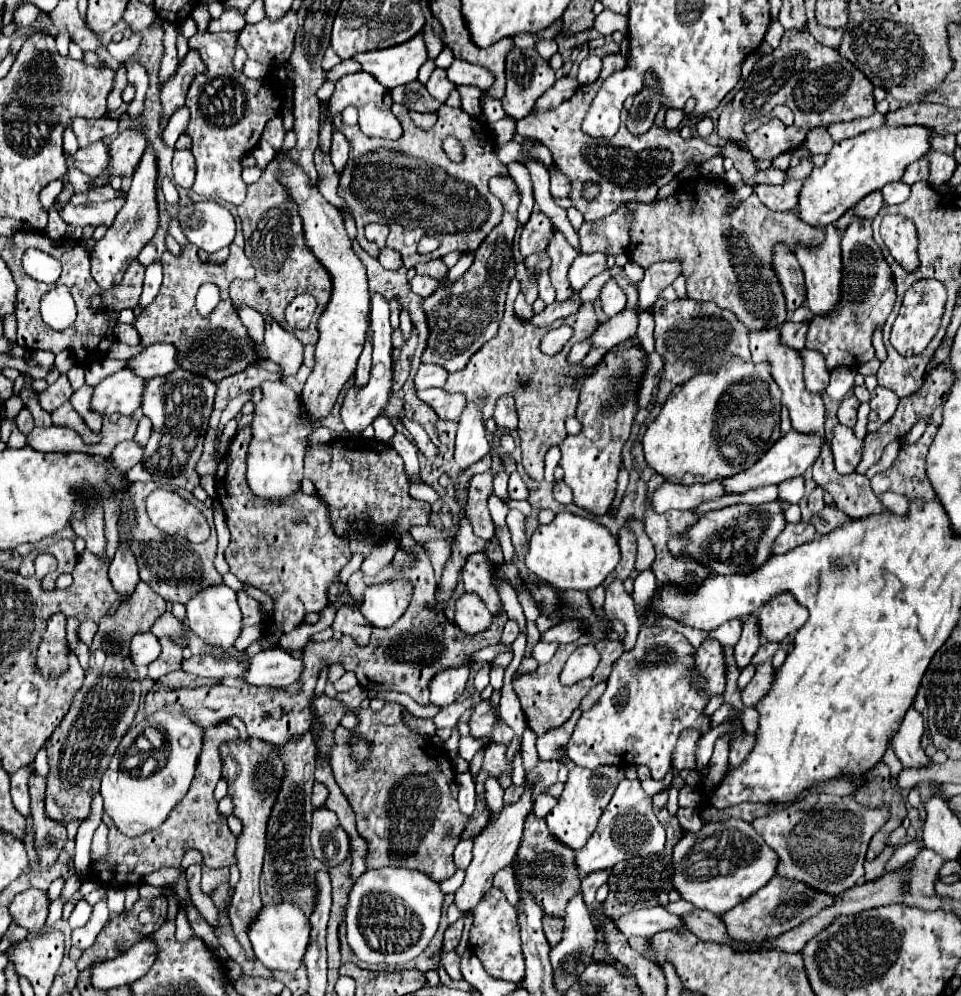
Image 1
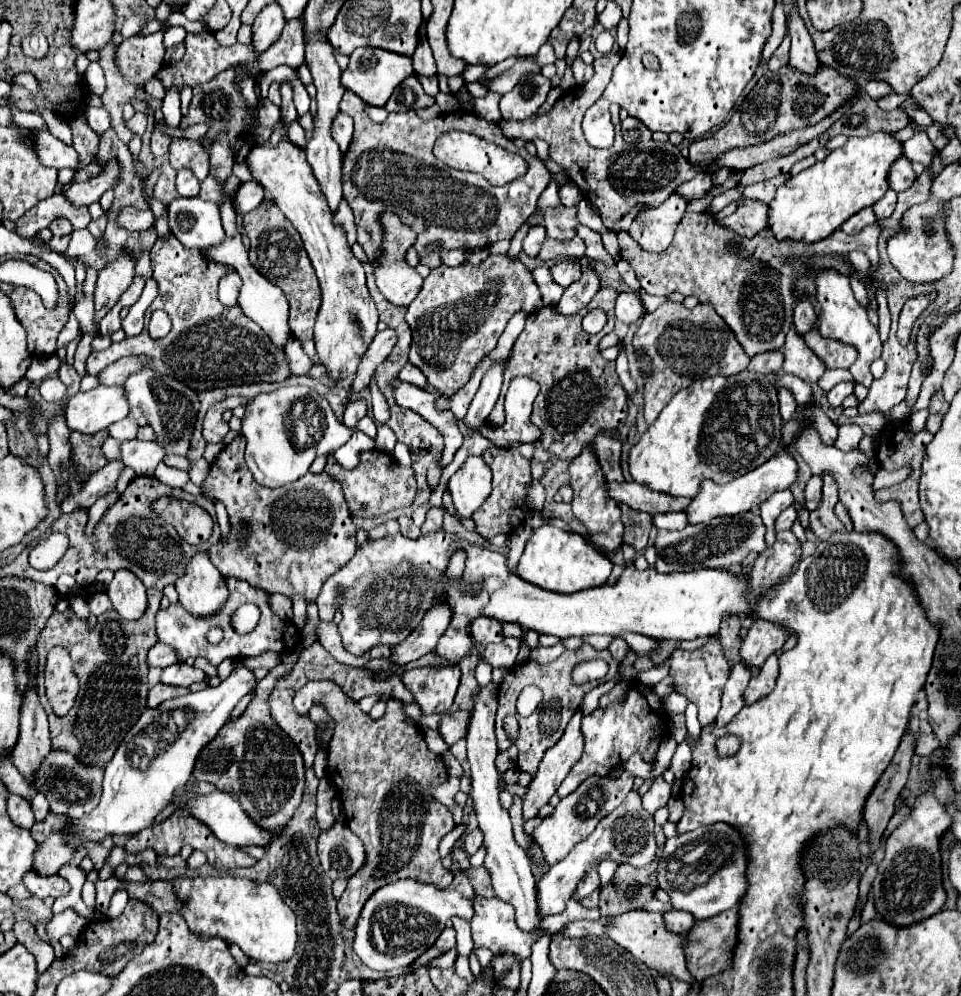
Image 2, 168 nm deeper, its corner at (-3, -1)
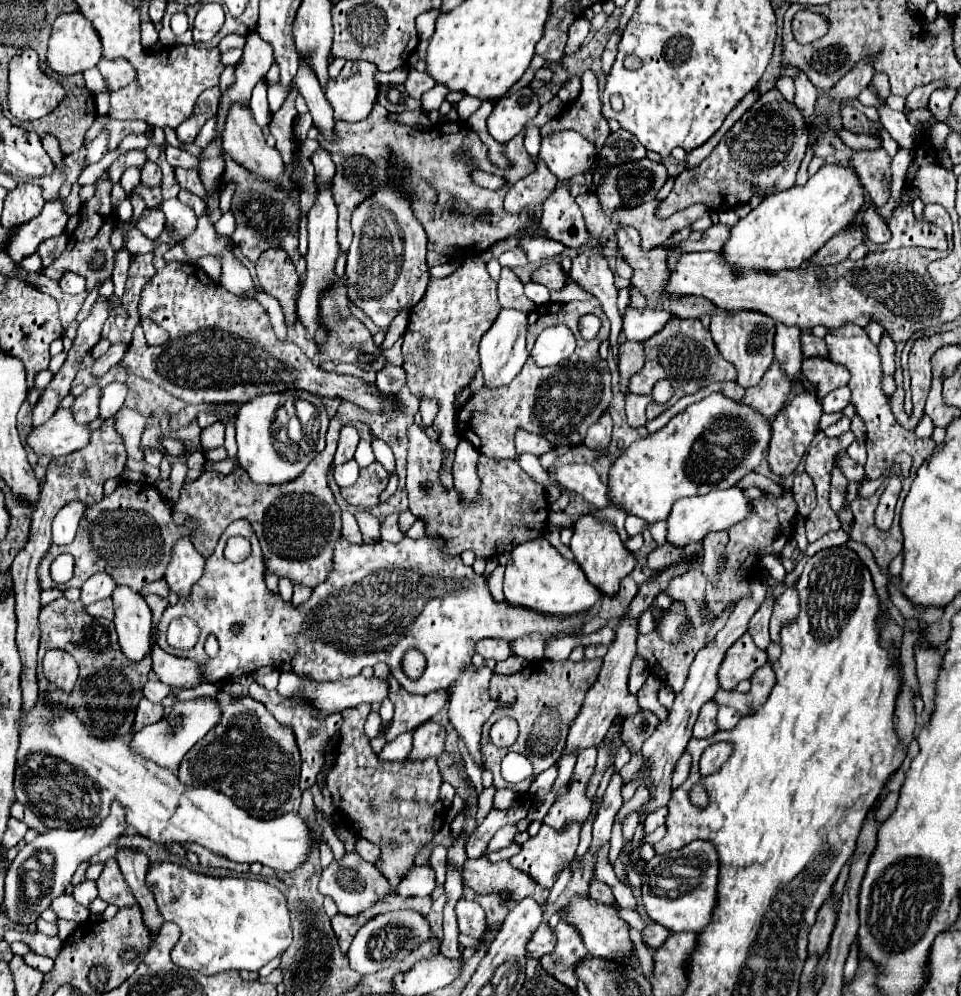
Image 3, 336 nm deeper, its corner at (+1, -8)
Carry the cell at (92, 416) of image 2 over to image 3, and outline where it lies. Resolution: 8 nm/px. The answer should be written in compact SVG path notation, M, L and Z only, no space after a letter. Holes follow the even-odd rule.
M57 410L45 424L35 426L27 434L27 446L37 454L49 460L67 456L89 442L91 430L73 420L71 410Z

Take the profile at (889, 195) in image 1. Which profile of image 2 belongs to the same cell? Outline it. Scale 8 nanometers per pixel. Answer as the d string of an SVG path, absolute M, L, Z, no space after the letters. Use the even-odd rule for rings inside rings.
M891 189L873 205L873 211L879 219L883 217L889 217L893 211L895 211L895 205L897 205L897 193L893 193Z

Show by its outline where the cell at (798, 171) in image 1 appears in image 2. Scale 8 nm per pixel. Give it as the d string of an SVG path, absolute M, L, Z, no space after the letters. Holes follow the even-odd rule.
M785 173L785 175L777 175L777 177L771 177L771 179L765 179L761 183L753 183L753 185L747 185L743 195L745 199L759 199L759 201L765 201L765 203L771 203L771 199L775 197L775 191L777 187L781 187L791 175Z

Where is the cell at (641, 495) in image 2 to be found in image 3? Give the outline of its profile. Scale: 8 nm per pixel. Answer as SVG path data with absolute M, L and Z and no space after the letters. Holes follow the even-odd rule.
M565 464L559 468L549 468L547 474L549 480L557 482L559 488L583 496L587 502L595 504L597 508L611 506L607 496L607 486L599 480L597 472L589 464Z

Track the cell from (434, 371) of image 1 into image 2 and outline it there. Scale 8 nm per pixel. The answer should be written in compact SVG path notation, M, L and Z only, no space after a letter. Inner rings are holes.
M407 365L407 367L403 367L403 371L399 373L399 379L401 381L407 381L407 383L411 383L411 385L417 385L417 387L421 387L421 389L425 389L427 387L427 379L423 379L423 371L419 371L415 365Z

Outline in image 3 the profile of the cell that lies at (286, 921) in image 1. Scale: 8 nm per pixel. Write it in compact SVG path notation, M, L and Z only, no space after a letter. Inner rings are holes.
M151 862L145 882L151 894L155 896L163 918L181 928L183 936L171 952L171 958L179 968L197 970L205 976L219 974L231 968L257 972L267 962L285 952L291 944L291 918L287 910L287 898L279 888L267 882L245 878L213 878L171 862Z

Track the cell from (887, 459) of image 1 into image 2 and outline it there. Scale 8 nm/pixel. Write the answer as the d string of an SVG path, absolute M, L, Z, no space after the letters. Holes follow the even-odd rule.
M883 467L875 473L875 483L873 483L873 487L875 489L881 489L881 487L889 487L889 485L895 485L897 481L901 481L901 479L905 479L909 475L909 471L893 471L893 473L889 473L889 471L885 471Z

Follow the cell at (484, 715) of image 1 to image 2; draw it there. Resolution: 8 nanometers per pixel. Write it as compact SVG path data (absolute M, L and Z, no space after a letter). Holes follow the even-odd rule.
M457 711L457 713L447 713L439 725L441 737L449 743L455 745L459 739L465 739L467 735L467 719L471 719L471 711Z

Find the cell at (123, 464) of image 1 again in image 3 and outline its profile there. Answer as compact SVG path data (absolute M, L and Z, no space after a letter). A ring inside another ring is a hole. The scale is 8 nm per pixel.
M71 502L57 512L53 520L53 544L63 546L73 542L79 520L83 518L83 510L85 510L83 502Z

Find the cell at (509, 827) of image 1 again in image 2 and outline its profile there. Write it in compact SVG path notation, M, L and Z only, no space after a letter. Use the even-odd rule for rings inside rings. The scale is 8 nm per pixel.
M577 711L577 713L571 717L571 721L569 721L569 725L567 725L567 729L565 729L565 733L563 733L563 737L561 737L551 749L545 751L545 755L543 755L543 759L541 759L541 763L539 763L539 769L537 769L537 773L533 775L533 779L531 779L529 787L527 787L525 799L523 799L523 821L533 819L533 817L539 813L539 809L549 803L549 799L555 795L555 791L557 791L557 787L561 785L561 781L567 777L569 769L579 761L579 757L581 757L581 753L583 753L583 735L581 735L581 731L579 731L579 727L581 727L581 717L583 717L581 711Z

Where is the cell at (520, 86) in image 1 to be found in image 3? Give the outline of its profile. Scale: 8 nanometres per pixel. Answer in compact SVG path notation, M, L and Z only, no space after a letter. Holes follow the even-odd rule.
M521 88L495 104L491 116L487 118L489 134L497 142L505 144L515 134L519 134L525 128L525 124L531 118L535 118L537 112L539 112L537 94L531 88Z

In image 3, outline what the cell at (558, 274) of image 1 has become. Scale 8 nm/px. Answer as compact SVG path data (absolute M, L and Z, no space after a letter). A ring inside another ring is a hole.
M559 180L555 190L551 192L551 196L543 202L541 224L543 224L543 228L551 240L563 242L563 246L567 246L567 248L581 248L587 242L585 220L583 220L579 206L575 204L575 198L569 194L569 180Z

